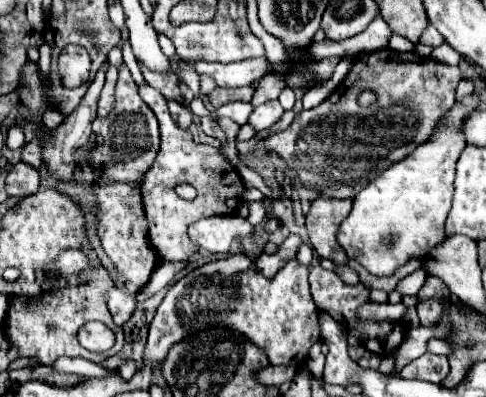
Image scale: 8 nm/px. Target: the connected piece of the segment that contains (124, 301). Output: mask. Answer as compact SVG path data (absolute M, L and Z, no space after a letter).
M113 289L107 295L107 307L109 307L111 315L113 315L113 321L117 325L123 325L131 317L131 313L135 311L137 301L135 301L135 297L131 297L131 295L127 295L127 293L119 291L119 289Z

